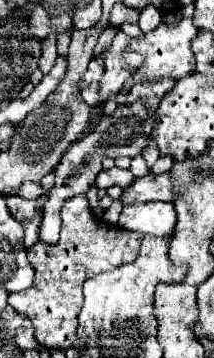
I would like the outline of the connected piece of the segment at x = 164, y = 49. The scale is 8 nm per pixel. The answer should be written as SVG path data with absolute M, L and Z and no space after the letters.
M183 18L175 26L159 24L159 28L147 32L143 38L131 38L129 46L131 46L133 52L143 56L143 62L141 62L139 68L135 68L131 78L123 84L121 92L129 92L133 84L145 82L145 80L149 80L149 82L155 82L155 80L161 80L161 78L175 78L175 80L179 80L183 76L193 74L193 70L195 70L195 56L191 52L191 40L193 40L195 34L197 34L197 28L193 26L191 18Z

